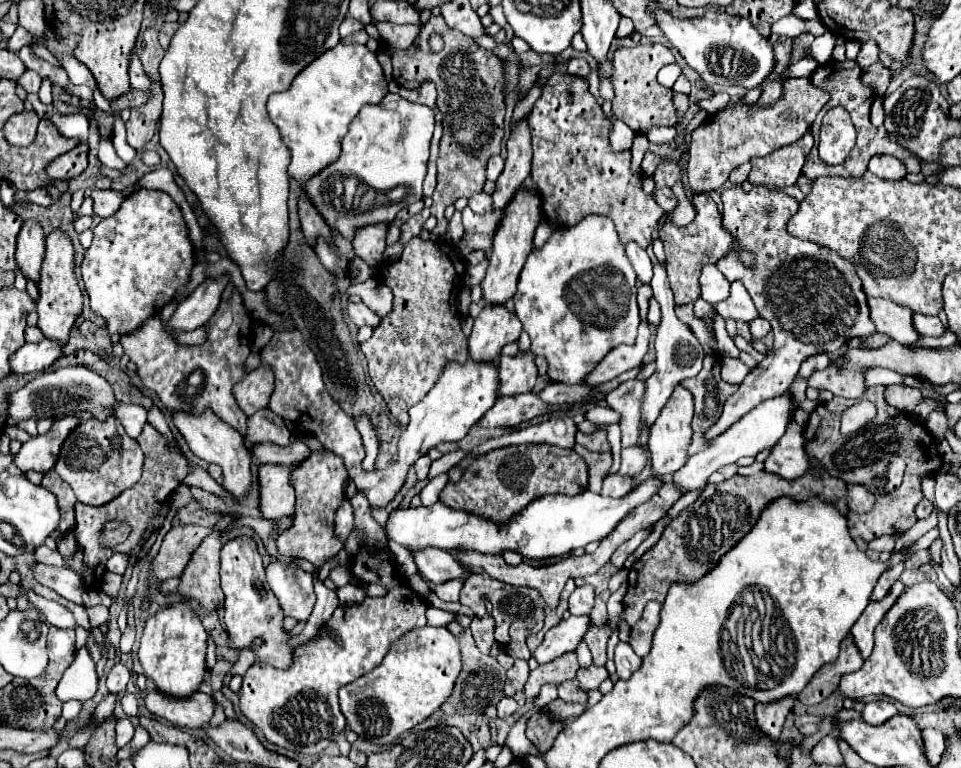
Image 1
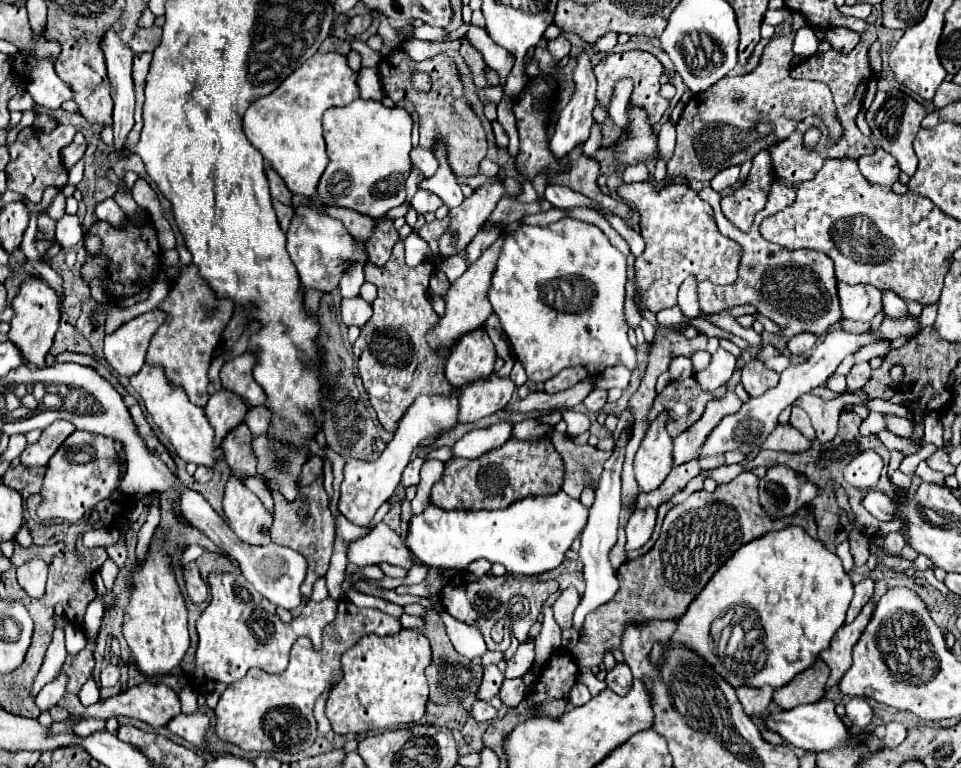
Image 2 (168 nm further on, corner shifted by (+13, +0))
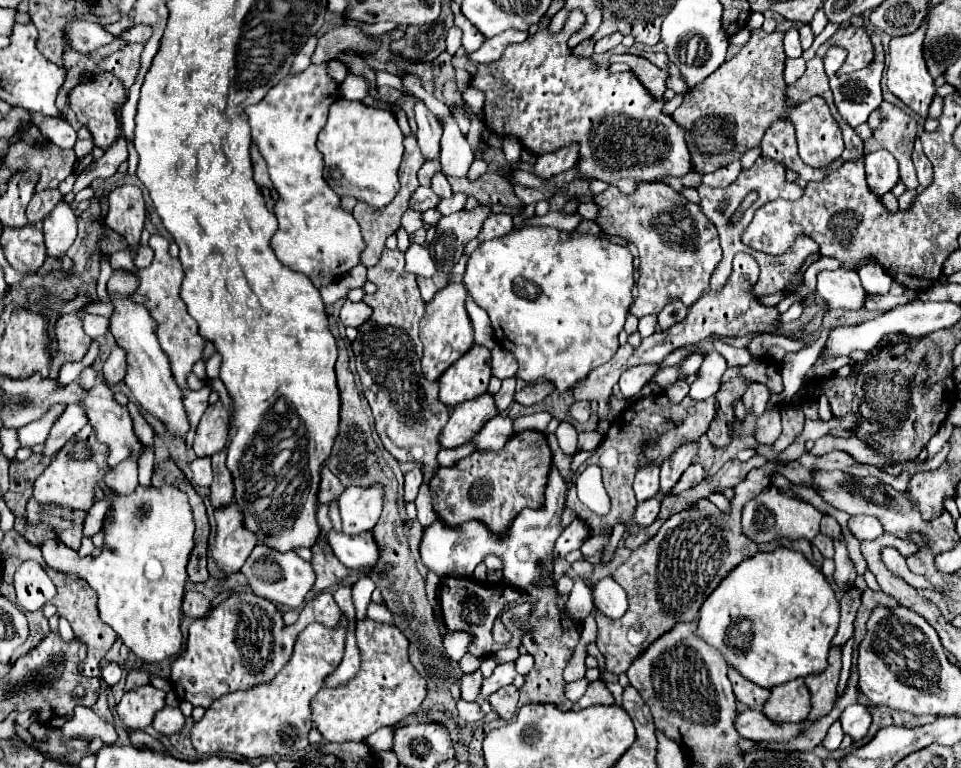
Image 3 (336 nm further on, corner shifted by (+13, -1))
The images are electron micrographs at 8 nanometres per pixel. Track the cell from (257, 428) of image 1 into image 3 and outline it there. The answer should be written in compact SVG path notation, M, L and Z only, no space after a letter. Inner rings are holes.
M226 450L212 456L212 470L214 470L214 482L210 484L210 502L214 508L222 508L232 504L234 488L232 488L232 476L226 470Z

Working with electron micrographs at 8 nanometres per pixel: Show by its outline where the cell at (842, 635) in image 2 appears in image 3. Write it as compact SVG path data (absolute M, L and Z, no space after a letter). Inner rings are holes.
M830 648L830 656L828 656L828 668L822 674L816 676L808 676L804 678L806 688L810 690L810 702L812 702L812 710L806 718L806 722L816 722L818 718L826 716L836 698L838 698L838 672L840 672L842 660L840 660L840 648Z

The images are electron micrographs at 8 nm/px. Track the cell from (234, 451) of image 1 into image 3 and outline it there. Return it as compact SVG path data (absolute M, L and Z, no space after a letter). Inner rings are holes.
M114 296L112 306L114 306L114 312L110 316L110 332L116 338L116 344L122 346L122 350L126 350L126 360L128 360L124 384L130 388L138 404L150 414L154 414L160 422L164 422L170 432L178 436L188 434L190 422L186 418L186 410L182 404L182 390L174 382L166 354L160 350L160 344L154 334L154 320L150 318L144 306L130 302L130 298Z

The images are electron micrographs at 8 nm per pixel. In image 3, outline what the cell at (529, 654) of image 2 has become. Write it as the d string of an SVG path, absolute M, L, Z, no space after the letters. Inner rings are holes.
M506 662L506 664L498 664L496 670L492 672L490 678L486 678L482 682L482 690L480 690L480 696L478 696L478 702L482 702L484 698L488 698L492 692L500 690L502 686L508 686L512 684L516 676L516 670L514 670L514 664L512 662Z

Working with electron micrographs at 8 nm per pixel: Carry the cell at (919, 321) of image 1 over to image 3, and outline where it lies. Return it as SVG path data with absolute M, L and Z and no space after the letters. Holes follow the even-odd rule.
M866 264L866 268L862 266L858 270L860 274L860 280L862 280L862 286L866 292L888 292L890 290L890 284L892 284L892 278L886 274L886 270L882 270L878 264Z

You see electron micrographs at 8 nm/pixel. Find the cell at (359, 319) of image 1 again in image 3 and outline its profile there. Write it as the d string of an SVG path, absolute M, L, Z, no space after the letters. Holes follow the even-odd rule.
M346 300L340 310L340 320L344 326L360 326L372 316L372 308L364 302L350 302Z

